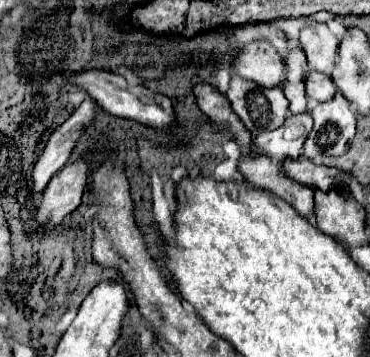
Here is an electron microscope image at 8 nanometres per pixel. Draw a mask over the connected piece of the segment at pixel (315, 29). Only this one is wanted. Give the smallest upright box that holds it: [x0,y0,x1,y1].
[299,22,337,72]

